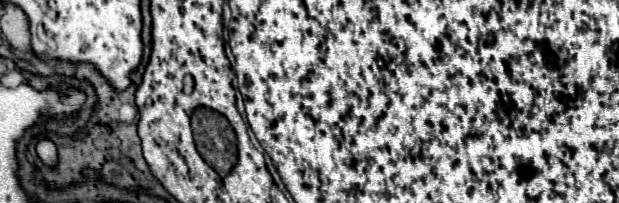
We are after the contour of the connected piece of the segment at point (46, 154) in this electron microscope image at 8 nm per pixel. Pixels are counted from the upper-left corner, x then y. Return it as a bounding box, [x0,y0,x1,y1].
[36,138,58,168]

